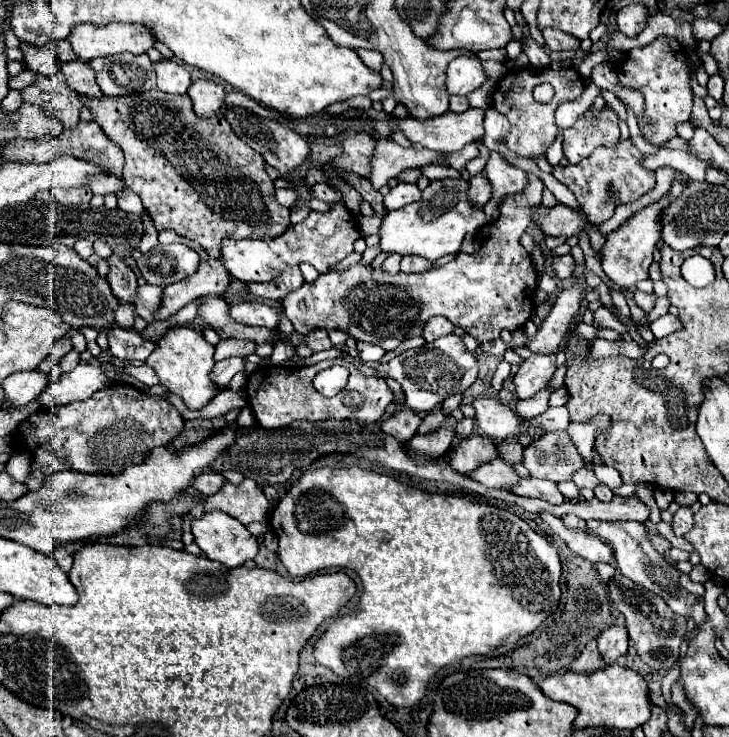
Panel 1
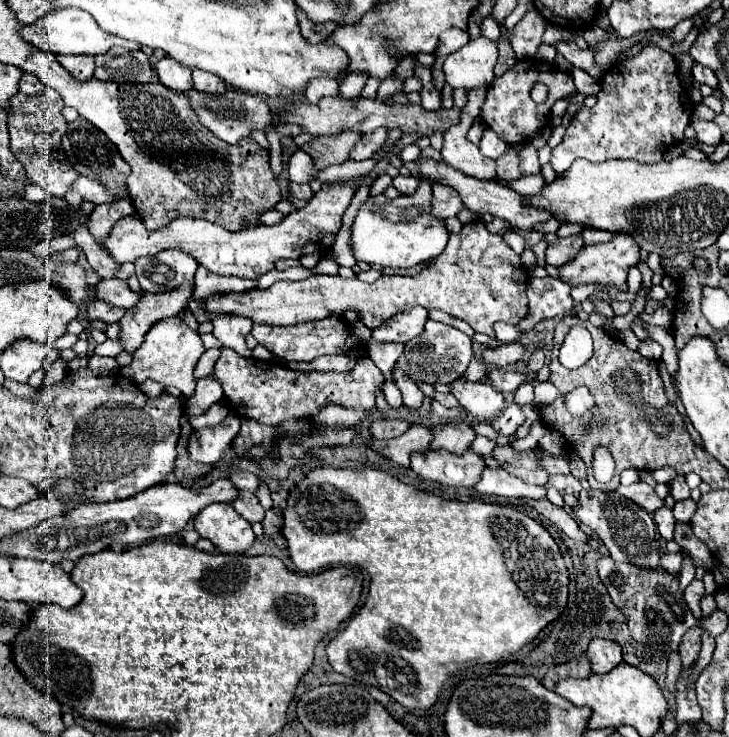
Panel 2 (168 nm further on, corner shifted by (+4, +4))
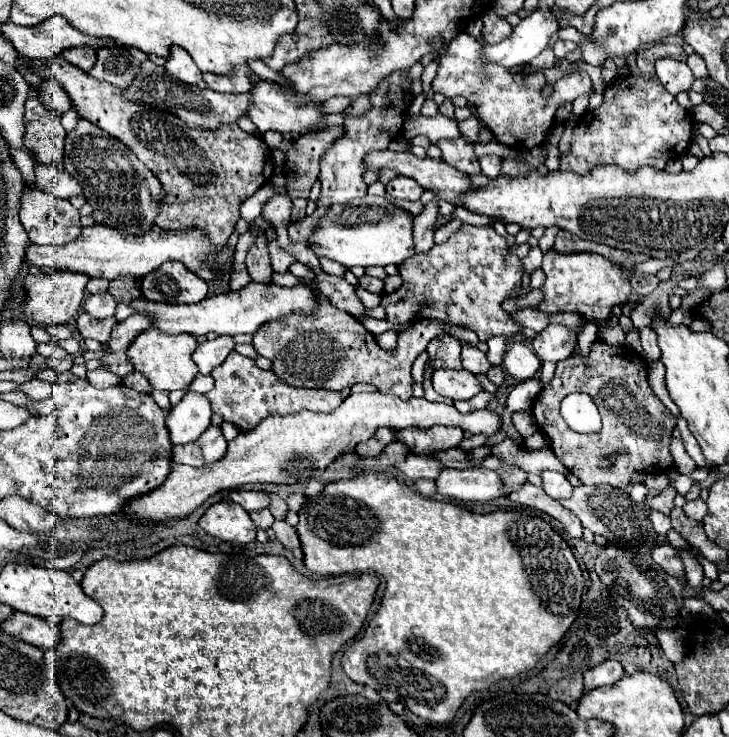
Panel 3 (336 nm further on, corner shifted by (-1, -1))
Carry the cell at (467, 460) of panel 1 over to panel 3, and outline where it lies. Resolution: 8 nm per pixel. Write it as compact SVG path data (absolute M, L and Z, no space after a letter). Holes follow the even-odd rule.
M436 426L428 430L406 428L406 430L394 430L394 432L396 432L396 440L406 444L410 452L426 454L426 456L430 456L436 450L456 448L458 442L464 438L462 430L454 426Z

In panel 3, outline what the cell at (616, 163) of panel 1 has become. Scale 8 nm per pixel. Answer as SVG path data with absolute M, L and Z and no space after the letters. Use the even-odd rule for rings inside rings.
M654 44L648 50L636 54L640 68L638 76L618 76L606 90L604 102L598 110L588 110L574 130L572 152L560 158L560 170L584 174L592 166L616 164L626 172L636 172L642 166L664 168L668 160L682 158L692 142L692 118L676 98L662 88L658 80L650 80L654 74L654 62L658 58L686 60L688 54L676 44Z

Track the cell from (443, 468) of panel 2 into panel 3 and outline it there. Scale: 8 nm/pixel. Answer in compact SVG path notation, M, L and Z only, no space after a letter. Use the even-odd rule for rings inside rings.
M408 452L406 460L402 464L396 466L400 472L404 472L410 480L418 480L418 478L430 478L434 480L438 476L438 472L442 470L442 464L430 456L418 456Z

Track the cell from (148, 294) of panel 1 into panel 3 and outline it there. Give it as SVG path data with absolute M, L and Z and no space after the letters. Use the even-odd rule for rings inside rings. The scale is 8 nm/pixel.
M108 292L92 294L92 296L88 296L86 302L84 302L84 310L86 310L86 314L90 314L90 316L96 318L96 320L114 316L114 310L116 310L116 298L110 296Z

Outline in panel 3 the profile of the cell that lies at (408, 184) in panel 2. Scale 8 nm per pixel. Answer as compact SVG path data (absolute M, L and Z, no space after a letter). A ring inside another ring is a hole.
M396 176L394 180L390 180L386 184L386 192L392 198L400 198L400 200L420 200L420 196L424 194L424 188L420 188L420 184L416 184L416 180L406 178L406 176Z

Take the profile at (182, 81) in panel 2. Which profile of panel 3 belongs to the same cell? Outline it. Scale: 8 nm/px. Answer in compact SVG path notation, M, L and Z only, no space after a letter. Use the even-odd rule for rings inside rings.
M172 46L172 52L168 54L164 66L174 78L178 78L186 84L200 86L200 88L206 86L206 82L202 80L200 68L194 64L194 60L188 56L188 52L184 52L180 46Z

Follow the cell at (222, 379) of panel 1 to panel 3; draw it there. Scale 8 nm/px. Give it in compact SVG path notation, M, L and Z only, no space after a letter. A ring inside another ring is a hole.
M186 392L182 402L174 406L166 418L166 428L172 444L194 442L210 426L212 410L206 396Z

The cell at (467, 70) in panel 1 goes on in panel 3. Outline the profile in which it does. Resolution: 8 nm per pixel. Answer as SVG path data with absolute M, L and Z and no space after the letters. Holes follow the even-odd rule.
M538 8L530 12L506 40L494 46L484 46L482 58L496 62L504 68L528 64L548 46L548 40L556 30L556 16L550 10Z

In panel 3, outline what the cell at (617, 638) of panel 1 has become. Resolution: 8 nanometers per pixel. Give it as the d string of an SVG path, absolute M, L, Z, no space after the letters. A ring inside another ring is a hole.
M606 660L596 668L584 672L584 692L590 692L600 686L616 684L624 676L624 668L616 660Z

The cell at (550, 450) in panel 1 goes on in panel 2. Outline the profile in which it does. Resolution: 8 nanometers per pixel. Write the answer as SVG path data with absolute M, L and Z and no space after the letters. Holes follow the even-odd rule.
M511 445L497 447L493 451L493 457L501 463L505 471L515 477L521 477L527 483L545 485L549 481L549 473L541 465L541 451L537 447L527 451L515 451Z

